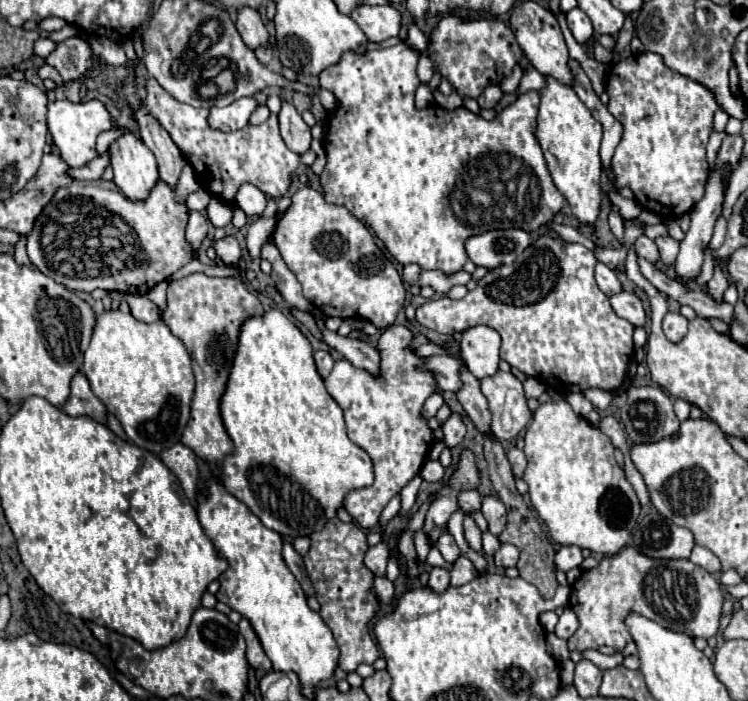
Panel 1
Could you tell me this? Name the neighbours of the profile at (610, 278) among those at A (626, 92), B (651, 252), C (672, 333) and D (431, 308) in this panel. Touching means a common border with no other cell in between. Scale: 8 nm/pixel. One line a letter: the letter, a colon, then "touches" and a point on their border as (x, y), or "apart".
A: apart
B: apart
C: apart
D: touches (597, 283)

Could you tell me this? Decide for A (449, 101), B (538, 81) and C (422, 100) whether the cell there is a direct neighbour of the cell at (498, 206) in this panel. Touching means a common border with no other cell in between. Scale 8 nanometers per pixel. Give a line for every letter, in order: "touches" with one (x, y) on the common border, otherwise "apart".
A: touches (447, 109)
B: touches (529, 90)
C: touches (414, 101)

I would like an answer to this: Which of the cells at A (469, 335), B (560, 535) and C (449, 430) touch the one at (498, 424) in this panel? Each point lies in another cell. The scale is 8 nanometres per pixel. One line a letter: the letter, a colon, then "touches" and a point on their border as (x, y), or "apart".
A: touches (489, 376)
B: touches (528, 422)
C: apart

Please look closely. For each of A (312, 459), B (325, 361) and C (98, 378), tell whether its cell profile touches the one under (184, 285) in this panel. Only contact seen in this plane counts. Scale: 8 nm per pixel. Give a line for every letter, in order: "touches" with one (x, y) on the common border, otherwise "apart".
A: touches (227, 385)
B: apart
C: touches (191, 370)

